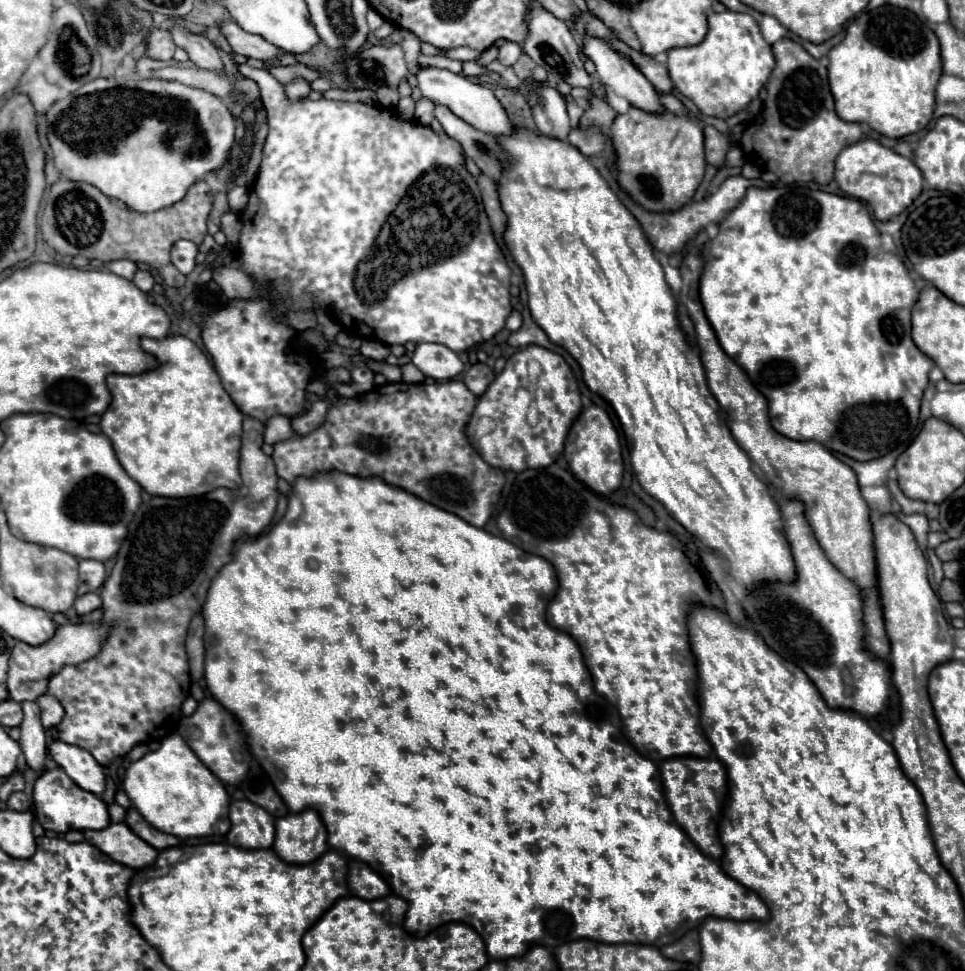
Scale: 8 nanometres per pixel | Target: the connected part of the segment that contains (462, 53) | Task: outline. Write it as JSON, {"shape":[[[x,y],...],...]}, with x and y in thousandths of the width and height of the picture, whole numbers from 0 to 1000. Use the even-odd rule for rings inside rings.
{"shape":[[[481,47],[468,49],[468,51],[460,51],[460,56],[466,58],[466,60],[470,60],[470,62],[479,62],[479,64],[485,64],[485,62],[491,62],[491,60],[497,58],[497,54],[493,54],[489,49],[481,49]]]}

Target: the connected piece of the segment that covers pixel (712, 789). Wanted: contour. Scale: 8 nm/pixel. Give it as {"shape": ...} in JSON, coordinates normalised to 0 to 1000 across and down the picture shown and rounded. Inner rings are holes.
{"shape":[[[703,779],[696,783],[688,783],[684,789],[686,812],[692,824],[694,836],[705,849],[705,853],[719,865],[719,869],[734,884],[748,884],[750,873],[744,863],[744,842],[752,822],[752,791],[742,781],[719,781],[719,779]]]}

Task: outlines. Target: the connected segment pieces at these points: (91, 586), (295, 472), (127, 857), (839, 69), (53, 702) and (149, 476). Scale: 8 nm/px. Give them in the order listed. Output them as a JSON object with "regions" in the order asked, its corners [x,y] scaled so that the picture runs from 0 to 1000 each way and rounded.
{"regions":[[[[83,577],[83,595],[89,595],[89,601],[83,601],[83,614],[89,610],[102,610],[102,606],[108,601],[110,587],[106,579],[99,577]]],[[[462,391],[462,393],[450,393],[450,395],[419,395],[419,393],[410,393],[410,395],[398,395],[398,398],[390,398],[388,402],[379,404],[379,406],[373,406],[373,410],[350,410],[342,422],[340,422],[340,428],[338,428],[338,435],[317,447],[317,449],[311,449],[311,451],[305,451],[305,453],[294,453],[294,455],[288,455],[284,457],[284,468],[282,468],[282,474],[286,478],[286,488],[290,492],[294,492],[298,498],[305,498],[305,494],[309,490],[325,490],[330,486],[338,486],[338,484],[352,484],[352,486],[359,486],[359,488],[365,488],[365,490],[373,490],[373,492],[381,492],[381,490],[394,490],[400,498],[404,501],[412,501],[412,503],[419,503],[423,505],[425,509],[462,525],[462,527],[468,527],[473,531],[477,531],[479,536],[487,538],[489,542],[502,542],[508,533],[508,519],[512,523],[512,519],[516,517],[516,511],[518,511],[518,505],[522,501],[522,486],[520,484],[514,484],[514,492],[512,492],[512,482],[506,480],[497,468],[487,459],[483,447],[481,447],[481,441],[483,441],[483,435],[487,430],[487,426],[491,424],[491,418],[493,418],[493,408],[485,402],[485,398],[477,391]]],[[[116,847],[106,855],[87,855],[85,859],[91,869],[99,871],[122,890],[139,896],[158,890],[164,882],[164,877],[155,869],[149,869],[149,865],[145,865],[128,847]]],[[[928,6],[893,12],[881,23],[875,41],[858,54],[858,60],[858,84],[873,124],[899,128],[920,142],[958,134],[966,124],[970,87],[976,78],[974,45],[947,12]]],[[[44,715],[37,725],[41,725],[41,733],[44,733],[44,746],[46,750],[56,750],[64,737],[66,737],[66,729],[64,725],[56,719],[56,717],[50,717],[50,715]]],[[[176,344],[168,350],[147,348],[145,356],[151,365],[160,367],[164,379],[137,387],[114,385],[110,395],[116,406],[116,414],[104,430],[104,441],[114,451],[126,482],[158,511],[191,513],[209,511],[228,501],[238,505],[249,503],[251,492],[247,486],[247,474],[253,428],[230,400],[216,367],[199,350],[184,344]]]]}

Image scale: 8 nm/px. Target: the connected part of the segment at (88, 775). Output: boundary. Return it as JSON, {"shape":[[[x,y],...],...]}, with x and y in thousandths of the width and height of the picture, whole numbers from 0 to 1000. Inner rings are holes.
{"shape":[[[56,762],[50,768],[50,774],[54,783],[70,795],[70,799],[87,814],[95,818],[106,818],[110,807],[108,807],[108,795],[106,789],[97,783],[97,779],[81,768],[68,766],[64,762]]]}

